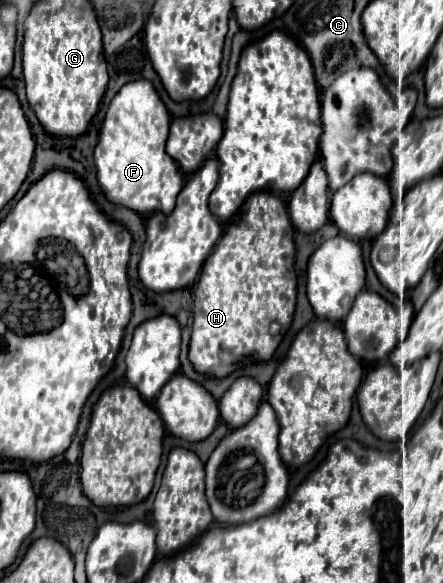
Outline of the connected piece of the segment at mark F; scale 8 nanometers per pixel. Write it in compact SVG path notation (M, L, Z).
M130 81L114 95L94 149L98 183L112 203L130 207L138 213L150 213L156 209L170 213L174 209L176 195L184 185L184 175L164 149L168 125L170 113L150 81Z

